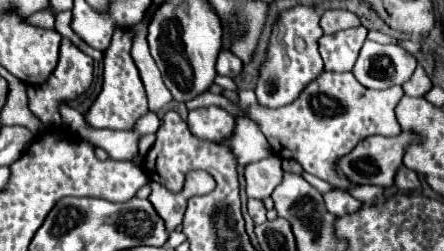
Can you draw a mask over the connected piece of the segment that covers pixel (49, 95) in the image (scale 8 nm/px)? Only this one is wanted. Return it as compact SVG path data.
M62 40L60 46L60 60L56 70L50 74L50 78L44 84L38 86L28 86L26 94L28 94L28 108L30 112L46 126L46 128L60 128L62 126L62 118L60 118L60 106L78 98L80 94L84 94L90 84L92 84L92 58L86 56L84 52L80 52L70 40Z

